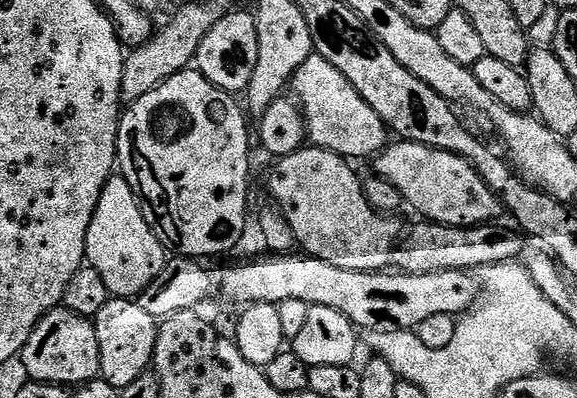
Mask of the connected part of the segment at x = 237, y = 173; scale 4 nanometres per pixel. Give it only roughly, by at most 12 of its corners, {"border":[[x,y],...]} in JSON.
{"border":[[196,69],[124,108],[117,167],[166,252],[245,235],[246,112]]}

